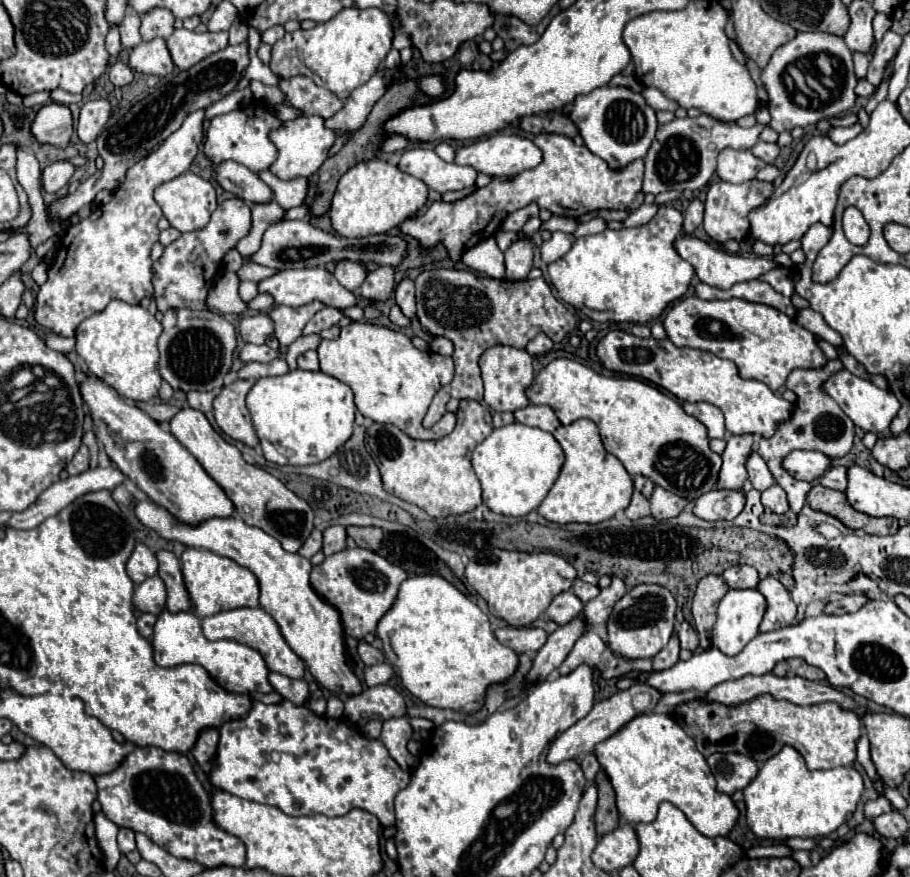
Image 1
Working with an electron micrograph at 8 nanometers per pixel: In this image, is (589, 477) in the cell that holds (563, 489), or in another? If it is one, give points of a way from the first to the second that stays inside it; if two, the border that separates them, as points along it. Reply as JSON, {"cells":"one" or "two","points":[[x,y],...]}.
{"cells":"one","points":[[576,484]]}

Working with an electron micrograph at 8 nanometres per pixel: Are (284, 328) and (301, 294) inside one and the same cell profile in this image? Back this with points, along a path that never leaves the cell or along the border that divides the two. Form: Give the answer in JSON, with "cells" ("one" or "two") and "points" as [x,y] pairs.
{"cells":"two","points":[[274,304],[299,308],[313,301],[320,301],[324,303],[324,306]]}

